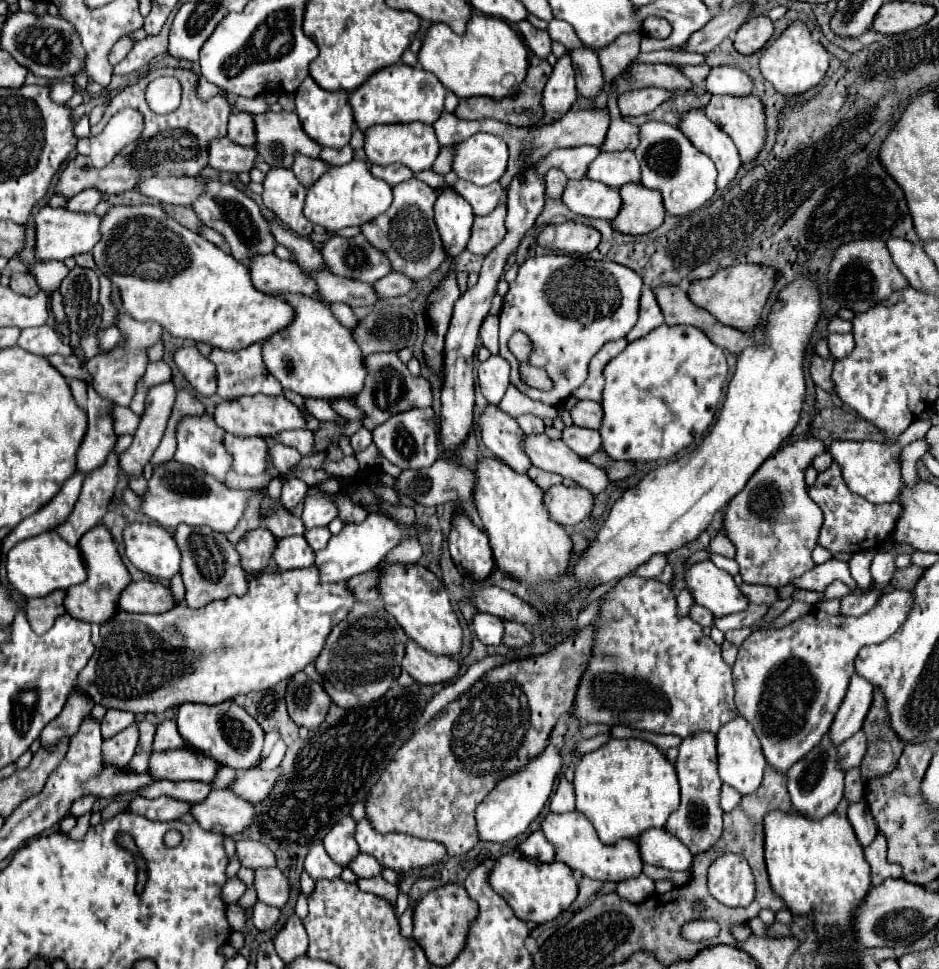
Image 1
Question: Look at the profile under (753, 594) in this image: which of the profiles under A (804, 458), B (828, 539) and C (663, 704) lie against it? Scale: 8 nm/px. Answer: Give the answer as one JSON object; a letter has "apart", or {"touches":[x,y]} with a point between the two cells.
{"A":{"touches":[761,584]},"B":"apart","C":"apart"}

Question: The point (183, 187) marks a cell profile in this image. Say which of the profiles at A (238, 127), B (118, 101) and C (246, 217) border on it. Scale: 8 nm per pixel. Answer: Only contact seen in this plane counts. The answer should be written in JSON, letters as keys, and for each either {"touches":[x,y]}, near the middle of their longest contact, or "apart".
{"A":"apart","B":{"touches":[166,176]},"C":{"touches":[200,193]}}

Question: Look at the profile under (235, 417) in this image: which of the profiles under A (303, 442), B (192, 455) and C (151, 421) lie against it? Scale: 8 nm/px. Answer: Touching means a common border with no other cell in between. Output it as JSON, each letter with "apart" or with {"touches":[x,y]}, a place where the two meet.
{"A":{"touches":[286,430]},"B":{"touches":[217,424]},"C":"apart"}

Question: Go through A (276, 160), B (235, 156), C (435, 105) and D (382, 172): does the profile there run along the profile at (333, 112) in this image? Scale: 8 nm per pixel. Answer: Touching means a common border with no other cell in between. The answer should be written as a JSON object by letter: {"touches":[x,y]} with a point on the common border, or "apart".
{"A":{"touches":[305,131]},"B":"apart","C":{"touches":[351,110]},"D":"apart"}

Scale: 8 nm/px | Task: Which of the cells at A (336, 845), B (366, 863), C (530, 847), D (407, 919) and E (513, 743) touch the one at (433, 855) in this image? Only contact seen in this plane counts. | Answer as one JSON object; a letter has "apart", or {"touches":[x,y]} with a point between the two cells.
{"A":{"touches":[355,838]},"B":{"touches":[373,857]},"C":"apart","D":"apart","E":{"touches":[407,833]}}

